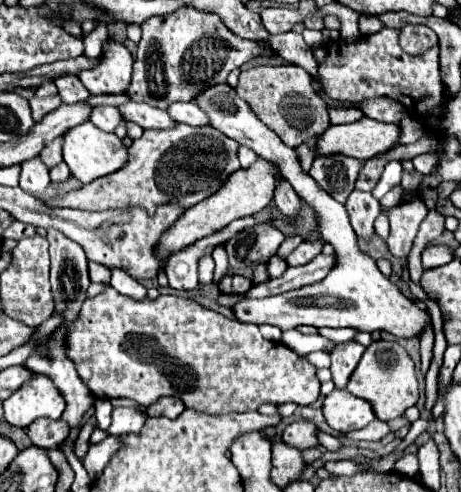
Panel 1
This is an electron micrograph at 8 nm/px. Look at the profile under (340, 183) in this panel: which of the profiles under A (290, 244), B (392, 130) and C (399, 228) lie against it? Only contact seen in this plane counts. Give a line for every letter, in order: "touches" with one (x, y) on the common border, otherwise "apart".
A: apart
B: touches (342, 155)
C: apart

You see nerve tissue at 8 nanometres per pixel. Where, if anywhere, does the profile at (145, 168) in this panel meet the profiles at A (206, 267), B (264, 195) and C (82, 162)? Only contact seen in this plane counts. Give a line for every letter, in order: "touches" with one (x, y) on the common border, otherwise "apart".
A: apart
B: touches (214, 192)
C: touches (113, 171)

